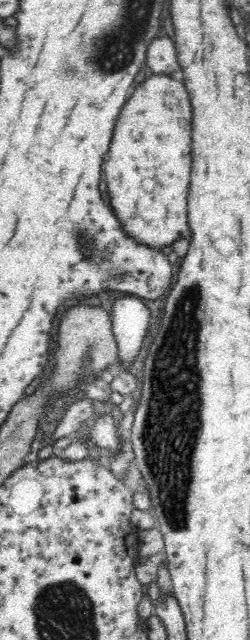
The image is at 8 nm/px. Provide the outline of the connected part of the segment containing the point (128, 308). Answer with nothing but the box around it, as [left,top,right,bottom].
[111,296,150,368]

